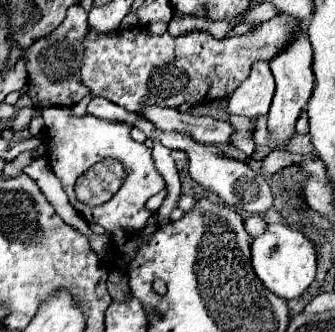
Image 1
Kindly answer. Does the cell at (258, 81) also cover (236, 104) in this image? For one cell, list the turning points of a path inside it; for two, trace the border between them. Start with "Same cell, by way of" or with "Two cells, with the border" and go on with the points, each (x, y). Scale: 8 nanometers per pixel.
Same cell, by way of (243, 90)

